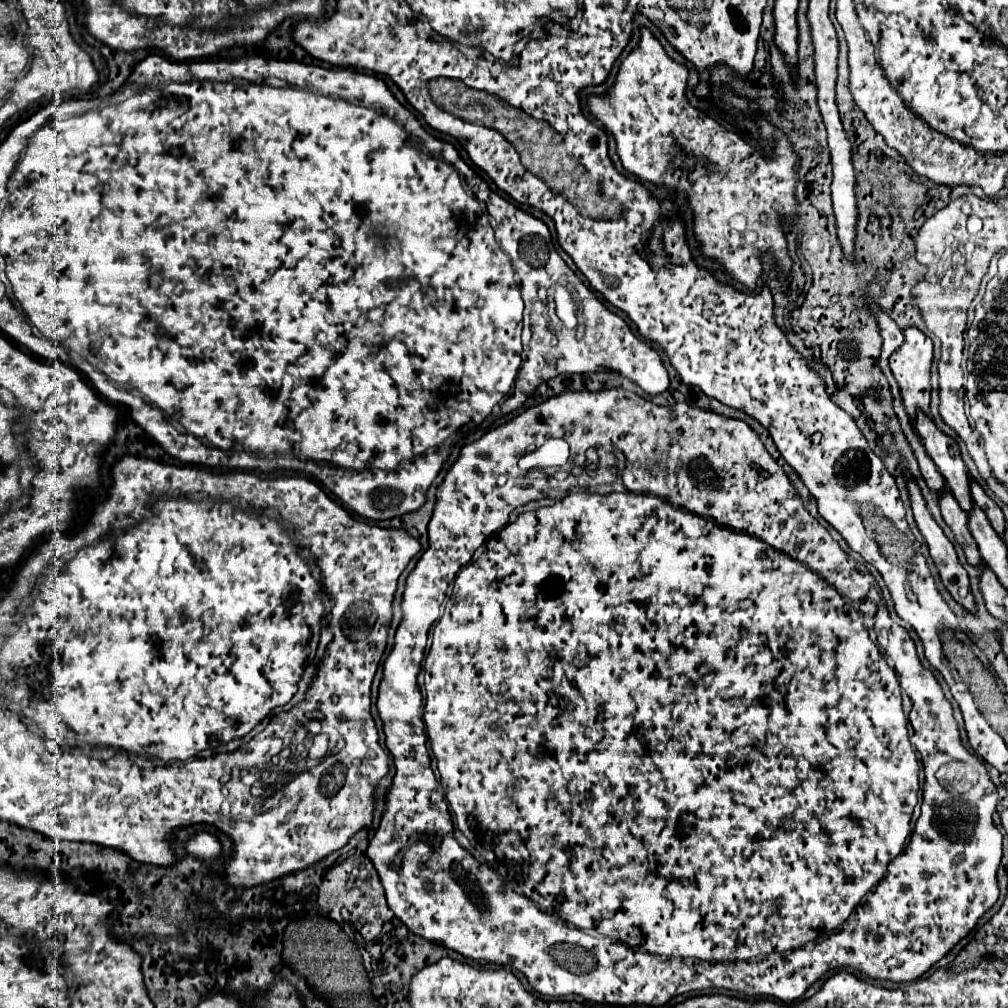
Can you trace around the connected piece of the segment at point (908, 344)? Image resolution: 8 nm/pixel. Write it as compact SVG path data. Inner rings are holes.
M909 327L905 329L905 343L889 357L889 367L893 371L893 377L899 383L901 389L901 399L903 399L903 407L911 419L911 425L915 425L917 413L929 413L929 369L933 363L933 343L929 337L925 337L919 329Z

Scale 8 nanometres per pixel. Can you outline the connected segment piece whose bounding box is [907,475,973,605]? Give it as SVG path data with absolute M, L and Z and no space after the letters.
M907 475L907 487L911 493L911 507L913 507L915 521L917 521L919 529L921 529L927 545L929 545L929 553L931 553L937 569L939 569L941 581L947 587L947 591L953 595L953 599L963 605L965 597L973 595L971 587L969 587L967 571L959 563L957 553L955 553L951 541L945 537L943 529L933 521L931 513L925 507L925 501L921 497L919 487L915 485L915 481L909 475Z

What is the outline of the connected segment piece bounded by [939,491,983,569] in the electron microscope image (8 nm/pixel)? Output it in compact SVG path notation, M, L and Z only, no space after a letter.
M945 491L945 495L939 497L939 507L941 507L941 515L943 515L945 523L955 533L957 543L963 547L965 557L967 557L967 563L973 565L975 569L981 569L983 567L983 559L979 555L979 549L977 549L977 543L975 543L973 535L969 533L967 513L961 511L959 503L953 499L953 495L949 495L949 491Z

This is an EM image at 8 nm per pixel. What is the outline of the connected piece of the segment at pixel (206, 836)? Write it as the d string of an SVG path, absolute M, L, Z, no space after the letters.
M197 833L189 843L187 843L187 853L193 857L199 857L203 861L211 861L221 853L221 843L211 835L211 833Z

